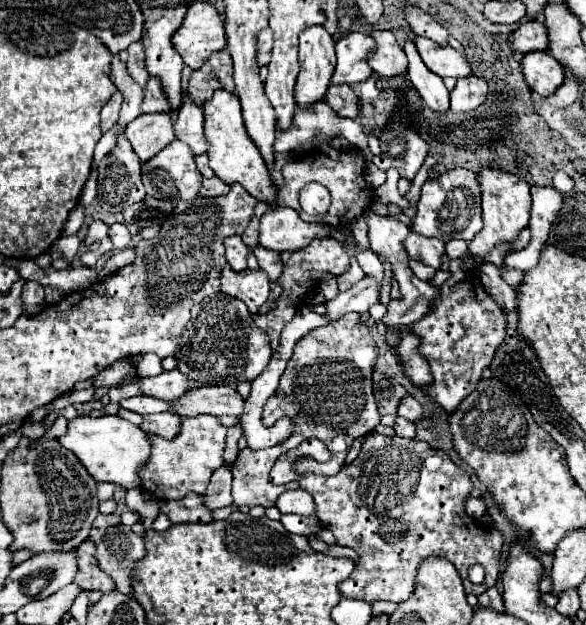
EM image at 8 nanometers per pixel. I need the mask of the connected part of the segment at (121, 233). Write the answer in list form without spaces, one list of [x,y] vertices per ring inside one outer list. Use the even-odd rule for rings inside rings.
[[[114,223],[114,225],[108,227],[108,237],[110,237],[110,241],[112,241],[112,245],[114,245],[116,249],[126,249],[132,235],[130,235],[130,231],[126,229],[126,225]]]

